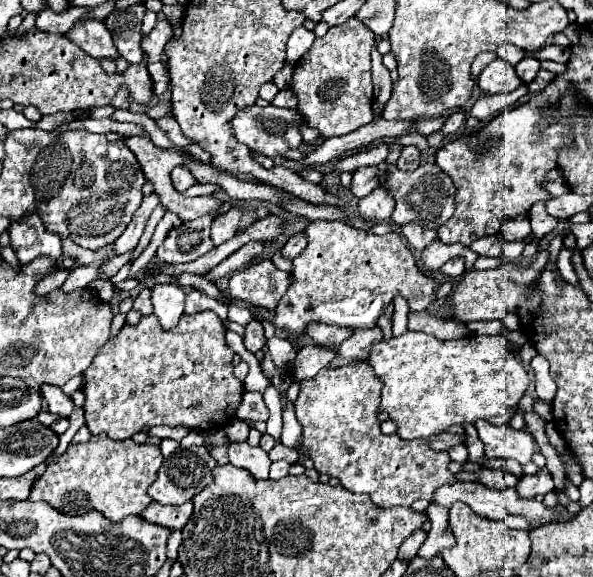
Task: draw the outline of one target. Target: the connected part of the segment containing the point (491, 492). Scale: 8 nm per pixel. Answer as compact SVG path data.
M458 481L458 483L452 483L452 485L442 485L434 491L434 497L432 497L432 503L436 505L442 505L446 509L450 509L450 505L454 505L456 501L462 501L466 505L472 507L472 511L480 517L486 517L486 519L504 519L506 515L524 515L526 519L538 519L542 523L554 523L558 519L558 515L568 515L568 511L562 507L562 505L556 505L554 509L546 509L540 501L536 499L520 499L516 495L516 489L488 489L486 485L480 485L480 483L464 483L464 481Z

